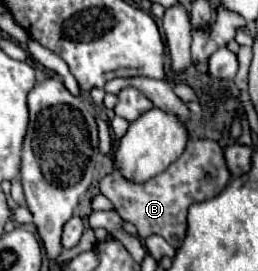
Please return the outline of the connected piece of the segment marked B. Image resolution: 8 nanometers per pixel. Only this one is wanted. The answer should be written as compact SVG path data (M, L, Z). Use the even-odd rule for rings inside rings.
M203 138L203 140L189 140L185 152L165 172L153 176L143 184L127 182L125 178L121 178L117 170L111 172L101 180L101 194L105 194L113 202L117 214L125 222L137 226L139 238L157 234L163 236L173 248L179 248L187 234L187 208L195 202L205 202L209 198L215 198L227 186L229 178L231 174L225 164L223 150L215 140Z

